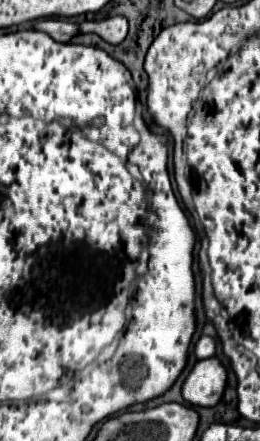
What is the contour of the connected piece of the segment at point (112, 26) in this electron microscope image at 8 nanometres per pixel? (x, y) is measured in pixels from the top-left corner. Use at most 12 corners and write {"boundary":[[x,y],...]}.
{"boundary":[[124,16],[84,22],[80,32],[102,34],[110,44],[120,44],[128,34]]}

